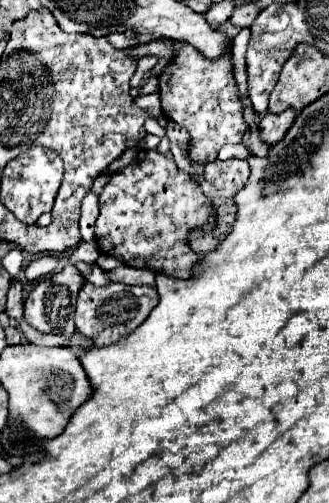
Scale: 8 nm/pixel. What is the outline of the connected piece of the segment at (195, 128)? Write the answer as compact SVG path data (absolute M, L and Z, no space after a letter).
M182 45L160 73L160 99L162 113L170 117L170 121L186 127L192 135L190 159L216 159L222 145L240 143L248 131L248 123L244 121L244 105L240 101L228 57L208 61L192 45Z

